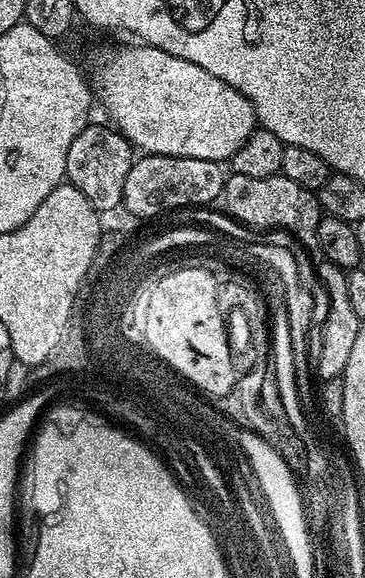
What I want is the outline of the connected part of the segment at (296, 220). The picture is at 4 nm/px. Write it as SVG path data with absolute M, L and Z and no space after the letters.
M229 174L224 180L223 203L223 210L235 222L237 219L248 227L281 227L282 230L289 231L302 246L318 248L318 225L322 218L319 198L285 175L242 177Z

